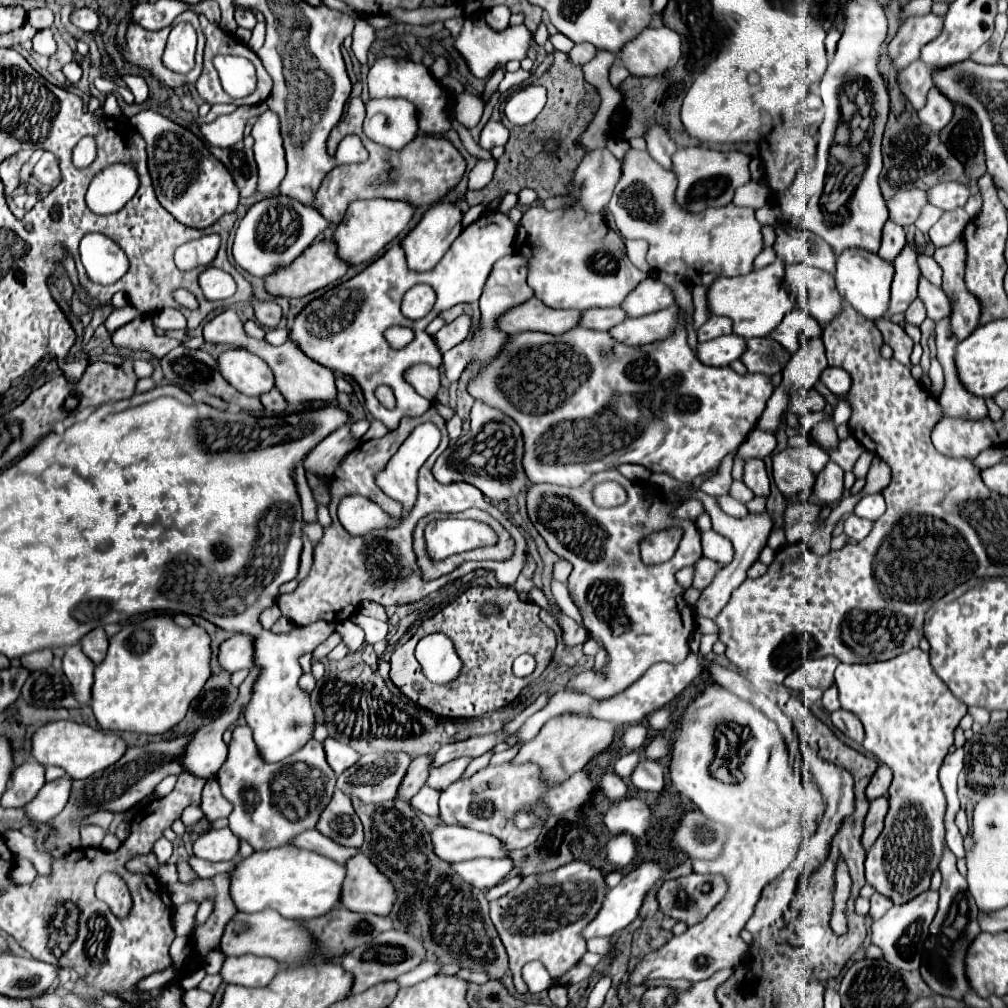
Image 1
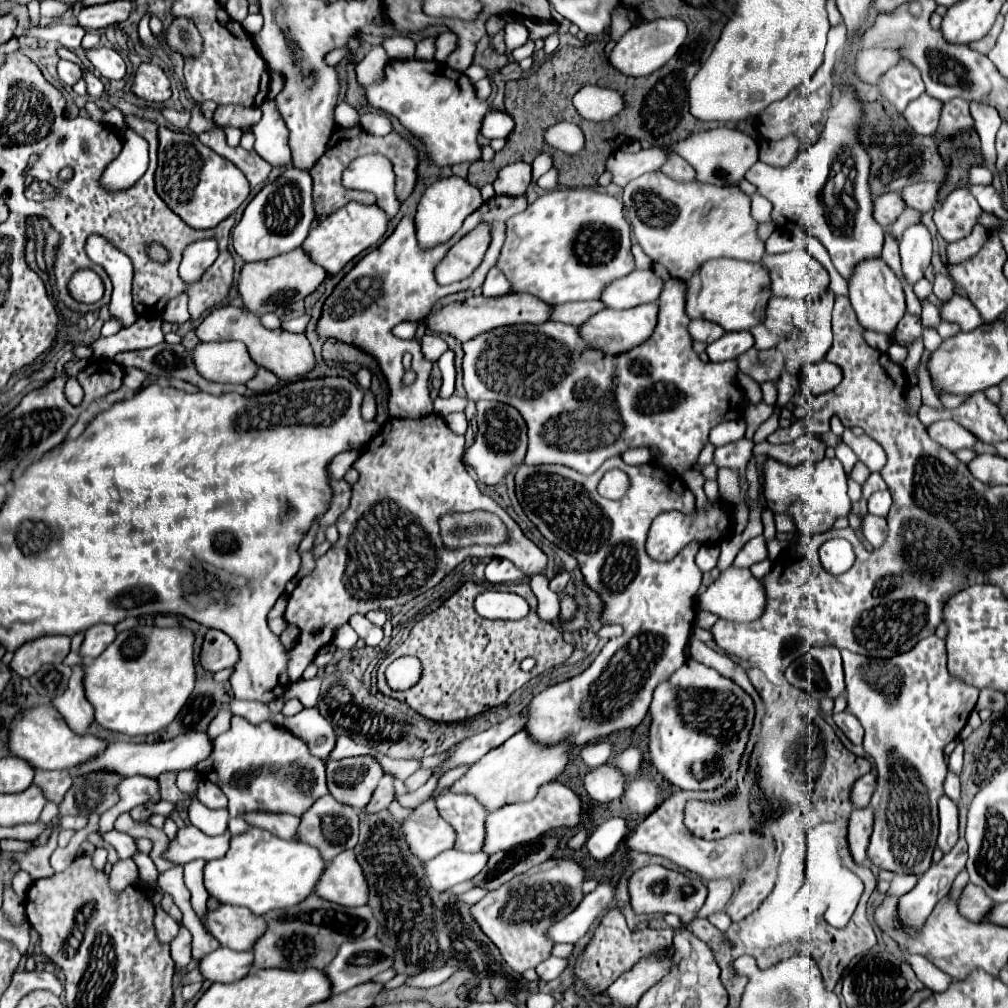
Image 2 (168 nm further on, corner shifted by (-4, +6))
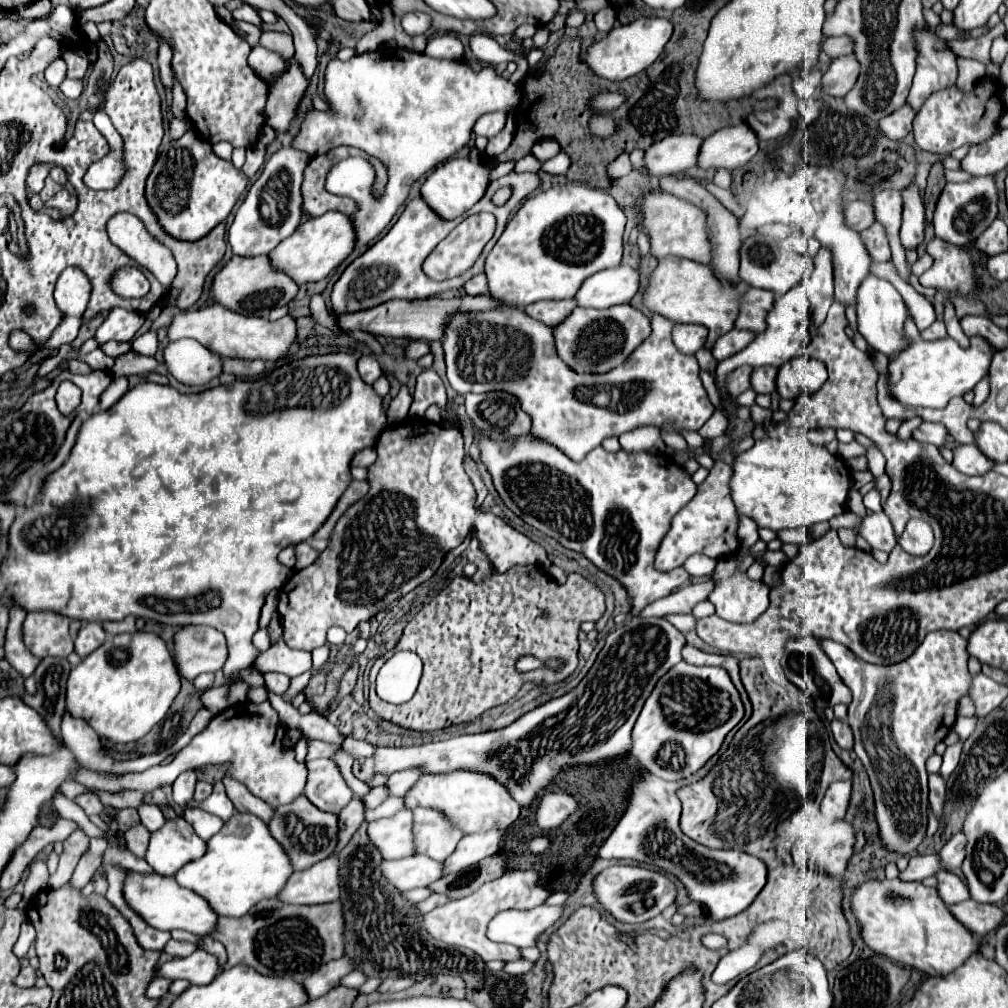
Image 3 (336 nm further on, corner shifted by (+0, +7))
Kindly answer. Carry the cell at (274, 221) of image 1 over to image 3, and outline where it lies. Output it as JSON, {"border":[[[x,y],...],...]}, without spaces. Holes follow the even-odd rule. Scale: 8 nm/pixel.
{"border":[[[295,148],[277,150],[265,164],[263,174],[247,192],[243,204],[239,206],[233,224],[229,226],[229,244],[237,256],[261,256],[269,254],[281,240],[289,238],[301,222],[301,182],[303,172],[309,164],[309,154]]]}

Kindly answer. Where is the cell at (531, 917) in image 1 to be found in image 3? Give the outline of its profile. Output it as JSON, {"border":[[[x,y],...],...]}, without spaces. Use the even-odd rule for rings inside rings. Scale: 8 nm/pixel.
{"border":[[[511,870],[511,872],[505,872],[501,878],[481,886],[481,890],[473,892],[471,896],[451,900],[449,904],[435,908],[433,912],[427,912],[423,918],[423,926],[431,936],[435,936],[437,940],[443,940],[449,946],[471,946],[469,950],[479,954],[485,962],[489,962],[489,960],[503,960],[503,962],[521,960],[521,948],[513,946],[513,944],[501,944],[501,942],[489,940],[487,938],[487,926],[499,912],[505,912],[511,908],[531,910],[535,906],[545,904],[545,900],[549,896],[551,896],[551,890],[545,884],[541,884],[539,872],[535,872],[535,870]]]}

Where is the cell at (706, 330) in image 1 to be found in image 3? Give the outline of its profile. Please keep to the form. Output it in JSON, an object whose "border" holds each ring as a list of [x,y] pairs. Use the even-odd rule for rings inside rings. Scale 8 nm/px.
{"border":[[[675,324],[673,342],[683,354],[695,354],[705,346],[709,330],[699,324]]]}

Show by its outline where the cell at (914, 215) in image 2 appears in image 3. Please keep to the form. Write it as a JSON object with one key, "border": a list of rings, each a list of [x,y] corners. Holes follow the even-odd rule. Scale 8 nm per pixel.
{"border":[[[875,222],[873,226],[869,226],[869,230],[861,232],[861,238],[873,258],[873,262],[889,262],[891,260],[891,248],[889,248],[889,238],[885,228]]]}

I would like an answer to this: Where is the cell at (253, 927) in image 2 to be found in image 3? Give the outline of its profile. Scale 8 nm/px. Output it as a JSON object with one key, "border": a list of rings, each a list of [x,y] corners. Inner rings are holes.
{"border":[[[129,872],[123,892],[125,892],[125,900],[129,902],[129,906],[153,928],[169,930],[169,932],[181,928],[197,936],[207,936],[207,934],[213,934],[213,930],[217,930],[219,916],[211,908],[211,904],[205,898],[197,896],[193,890],[179,886],[175,878],[171,876],[161,876],[161,874],[143,876],[143,874]]]}

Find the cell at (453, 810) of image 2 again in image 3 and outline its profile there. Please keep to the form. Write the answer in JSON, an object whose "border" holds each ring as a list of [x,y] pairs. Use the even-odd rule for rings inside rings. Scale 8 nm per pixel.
{"border":[[[415,808],[415,834],[417,834],[417,854],[431,856],[439,862],[449,858],[457,848],[463,832],[445,818],[441,810],[435,808]]]}

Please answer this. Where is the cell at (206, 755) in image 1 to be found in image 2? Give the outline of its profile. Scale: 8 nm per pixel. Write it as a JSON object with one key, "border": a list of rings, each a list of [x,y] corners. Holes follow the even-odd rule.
{"border":[[[187,731],[175,739],[159,741],[159,743],[107,743],[105,751],[101,755],[95,755],[93,759],[87,759],[81,767],[71,769],[71,777],[93,773],[93,771],[109,771],[117,775],[145,775],[145,777],[159,777],[163,771],[183,771],[193,769],[199,761],[207,759],[211,751],[211,739],[203,731]]]}

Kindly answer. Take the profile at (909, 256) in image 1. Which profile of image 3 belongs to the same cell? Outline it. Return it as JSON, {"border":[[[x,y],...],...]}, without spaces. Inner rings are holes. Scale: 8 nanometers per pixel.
{"border":[[[915,184],[903,190],[903,194],[905,194],[905,210],[899,236],[905,250],[917,250],[925,240],[925,212]]]}

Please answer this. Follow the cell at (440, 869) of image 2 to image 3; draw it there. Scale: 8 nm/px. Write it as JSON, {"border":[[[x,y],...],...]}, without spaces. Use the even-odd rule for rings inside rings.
{"border":[[[415,854],[401,860],[385,860],[381,864],[383,876],[399,890],[413,890],[429,886],[445,876],[445,864],[435,862],[429,856]]]}

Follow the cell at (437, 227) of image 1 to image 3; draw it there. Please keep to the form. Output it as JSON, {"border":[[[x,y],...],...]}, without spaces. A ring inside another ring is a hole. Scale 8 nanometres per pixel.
{"border":[[[453,158],[439,168],[435,168],[421,186],[421,198],[431,206],[431,210],[443,220],[455,220],[473,208],[485,194],[489,184],[489,164],[487,160],[473,164],[469,158]]]}

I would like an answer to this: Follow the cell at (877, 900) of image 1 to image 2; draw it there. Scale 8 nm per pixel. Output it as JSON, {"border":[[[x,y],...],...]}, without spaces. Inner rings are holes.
{"border":[[[895,875],[895,879],[891,881],[891,887],[887,891],[887,895],[905,895],[907,891],[911,891],[917,883],[915,875]]]}

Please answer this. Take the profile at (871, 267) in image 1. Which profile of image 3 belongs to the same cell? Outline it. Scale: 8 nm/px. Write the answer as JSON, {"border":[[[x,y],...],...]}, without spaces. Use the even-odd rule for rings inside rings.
{"border":[[[869,274],[859,286],[855,302],[857,302],[855,304],[855,308],[857,308],[857,330],[873,350],[889,356],[889,354],[897,354],[909,346],[909,340],[903,334],[903,322],[907,318],[907,306],[903,302],[901,294],[897,294],[893,284],[889,284],[883,278]]]}

